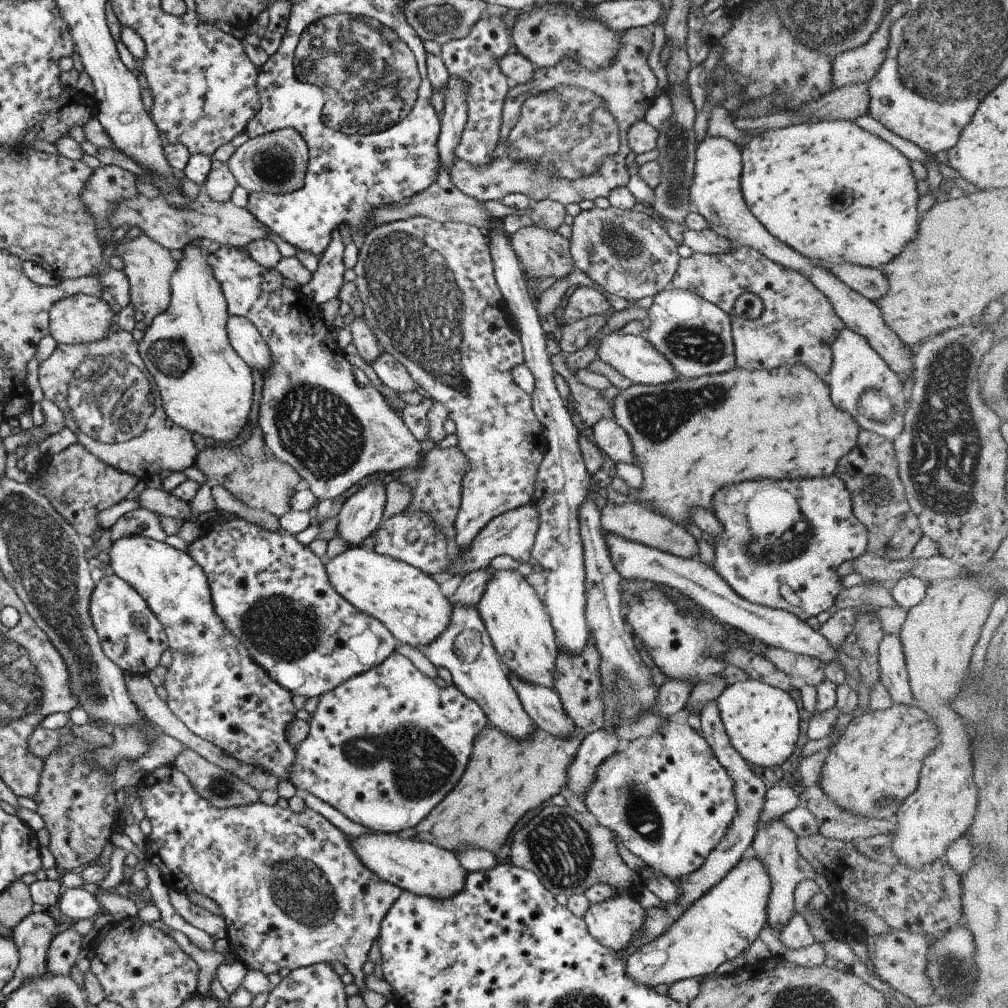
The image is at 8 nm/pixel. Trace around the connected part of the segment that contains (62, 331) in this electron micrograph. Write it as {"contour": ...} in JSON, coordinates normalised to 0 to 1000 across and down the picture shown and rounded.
{"contour":[[[77,291],[52,302],[48,311],[48,331],[56,341],[90,340],[105,333],[114,313],[98,296]]]}

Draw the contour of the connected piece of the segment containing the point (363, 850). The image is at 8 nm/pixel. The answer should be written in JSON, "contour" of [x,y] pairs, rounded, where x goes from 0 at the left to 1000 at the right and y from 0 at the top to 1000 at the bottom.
{"contour":[[[362,825],[356,831],[346,833],[350,847],[356,855],[370,865],[376,873],[382,873],[398,884],[432,893],[449,891],[461,879],[462,863],[455,857],[450,845],[434,841],[424,835],[412,835],[410,832],[396,831],[393,827]]]}

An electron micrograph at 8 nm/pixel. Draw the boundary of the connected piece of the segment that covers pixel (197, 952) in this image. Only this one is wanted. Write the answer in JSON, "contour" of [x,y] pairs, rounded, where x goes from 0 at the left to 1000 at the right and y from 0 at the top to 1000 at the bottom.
{"contour":[[[165,923],[164,927],[168,931],[172,931],[172,935],[176,935],[176,938],[197,958],[197,964],[195,964],[195,986],[199,988],[209,987],[207,982],[207,974],[214,970],[213,960],[221,954],[221,947],[211,942],[211,944],[203,944],[199,940],[195,940],[193,937],[188,935],[188,932],[178,924]]]}

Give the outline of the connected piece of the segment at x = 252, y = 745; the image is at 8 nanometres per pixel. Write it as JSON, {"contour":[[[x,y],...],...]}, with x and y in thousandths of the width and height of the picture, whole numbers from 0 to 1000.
{"contour":[[[140,532],[118,534],[106,548],[107,567],[120,573],[144,595],[152,611],[158,615],[170,647],[170,659],[164,667],[162,683],[164,698],[191,728],[209,736],[229,752],[255,760],[271,768],[275,774],[285,774],[293,752],[293,743],[283,732],[283,722],[293,712],[290,690],[273,679],[262,663],[255,661],[241,639],[221,621],[209,601],[207,581],[202,566],[185,550],[166,540]]]}

